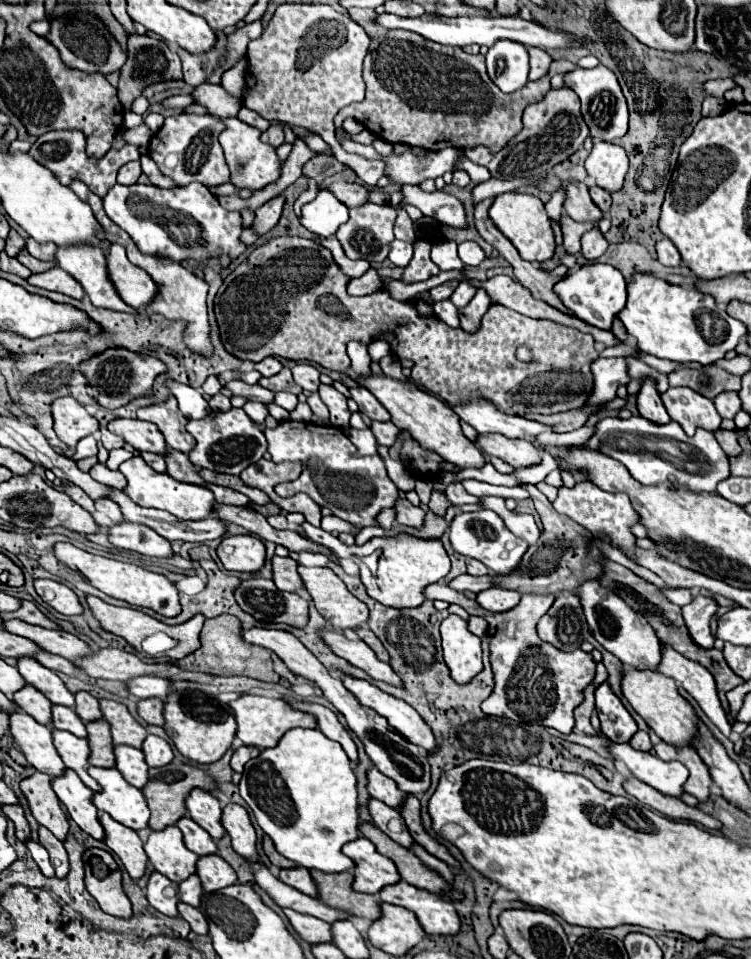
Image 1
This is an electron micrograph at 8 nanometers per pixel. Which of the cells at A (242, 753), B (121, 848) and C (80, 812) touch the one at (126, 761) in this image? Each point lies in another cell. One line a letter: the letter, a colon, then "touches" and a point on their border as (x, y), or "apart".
A: apart
B: apart
C: apart

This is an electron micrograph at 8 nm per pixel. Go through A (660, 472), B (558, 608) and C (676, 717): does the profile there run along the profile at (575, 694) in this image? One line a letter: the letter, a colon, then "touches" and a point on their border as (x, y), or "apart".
A: apart
B: touches (548, 642)
C: apart

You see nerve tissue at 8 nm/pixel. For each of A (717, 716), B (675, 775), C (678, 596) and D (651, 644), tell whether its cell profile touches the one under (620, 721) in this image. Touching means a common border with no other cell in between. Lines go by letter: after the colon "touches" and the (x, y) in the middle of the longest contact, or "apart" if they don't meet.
A: apart
B: touches (618, 742)
C: apart
D: apart

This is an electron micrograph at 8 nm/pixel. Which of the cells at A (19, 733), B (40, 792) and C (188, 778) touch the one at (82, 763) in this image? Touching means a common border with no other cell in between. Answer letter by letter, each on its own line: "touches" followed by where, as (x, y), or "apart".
A: touches (56, 749)
B: apart
C: apart

